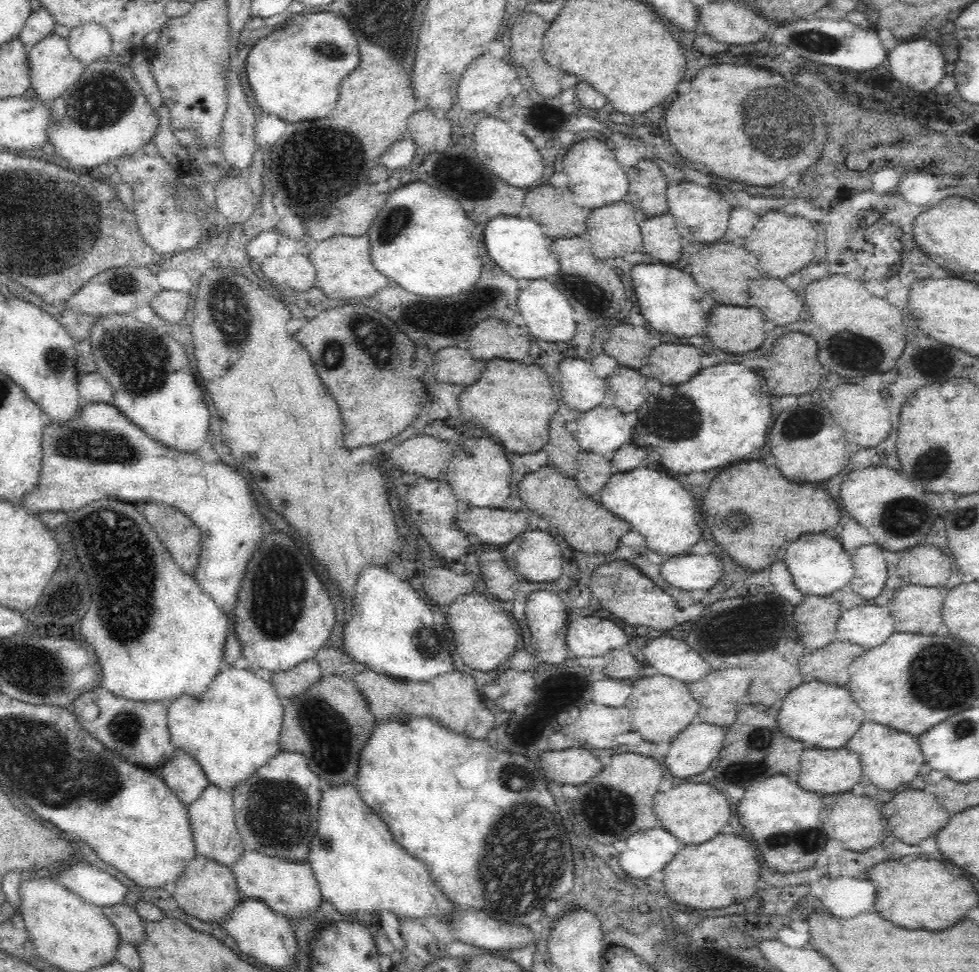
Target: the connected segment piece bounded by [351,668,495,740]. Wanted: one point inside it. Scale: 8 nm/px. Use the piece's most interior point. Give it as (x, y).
(452, 699)

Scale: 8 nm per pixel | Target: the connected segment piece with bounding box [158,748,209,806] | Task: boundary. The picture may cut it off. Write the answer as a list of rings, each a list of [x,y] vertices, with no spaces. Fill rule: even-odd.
[[[175,748],[172,758],[160,766],[158,773],[186,806],[192,804],[209,784],[200,763],[181,748]]]

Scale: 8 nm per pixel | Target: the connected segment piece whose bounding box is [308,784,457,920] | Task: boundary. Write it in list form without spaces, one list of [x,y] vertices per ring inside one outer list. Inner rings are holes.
[[[323,784],[316,820],[316,834],[310,842],[308,862],[318,881],[320,893],[336,910],[345,917],[356,912],[371,912],[378,914],[382,910],[394,913],[398,918],[437,918],[450,916],[456,903],[453,903],[440,892],[432,882],[426,865],[414,856],[409,855],[392,836],[386,823],[372,810],[359,795],[359,789],[354,784]]]

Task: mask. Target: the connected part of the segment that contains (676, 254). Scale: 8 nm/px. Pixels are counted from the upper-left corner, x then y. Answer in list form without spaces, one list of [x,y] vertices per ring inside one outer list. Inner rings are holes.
[[[669,212],[650,218],[640,218],[639,227],[642,240],[644,240],[642,244],[643,253],[650,254],[652,258],[656,258],[661,263],[679,260],[680,254],[682,254],[682,242],[678,236],[679,229],[674,224],[674,217]]]

